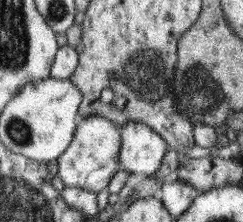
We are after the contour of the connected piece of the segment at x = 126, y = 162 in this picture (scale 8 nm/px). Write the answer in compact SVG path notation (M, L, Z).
M129 122L120 127L121 168L137 178L154 176L168 151L166 141L147 124Z

